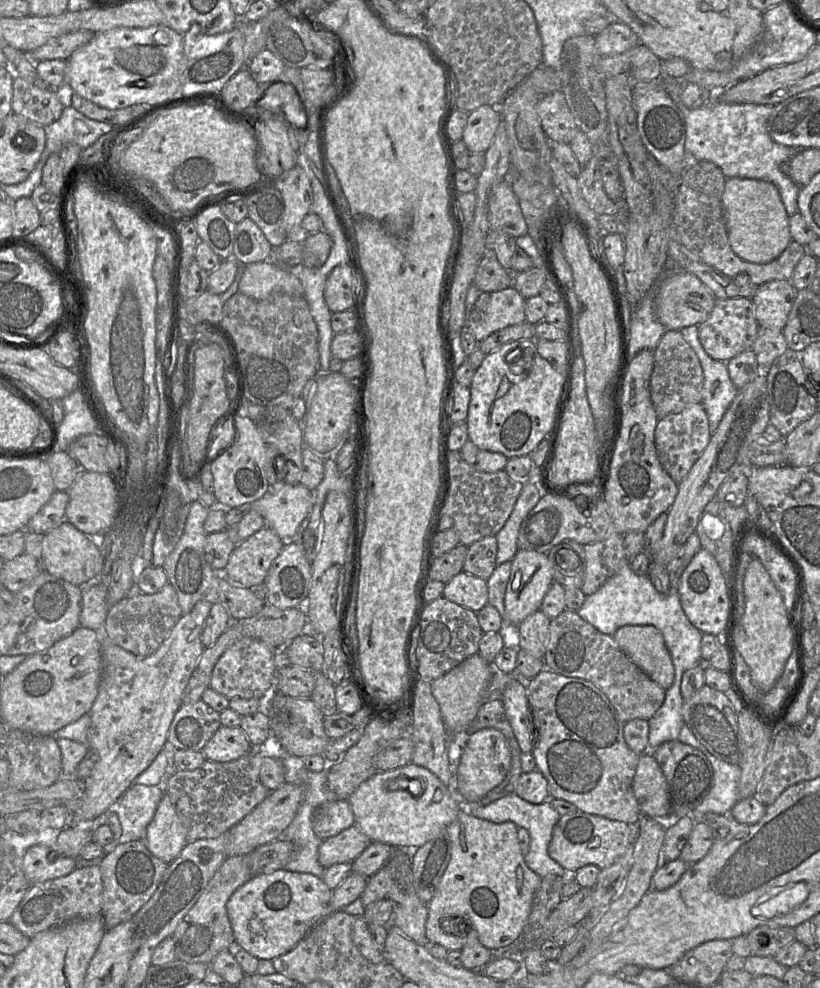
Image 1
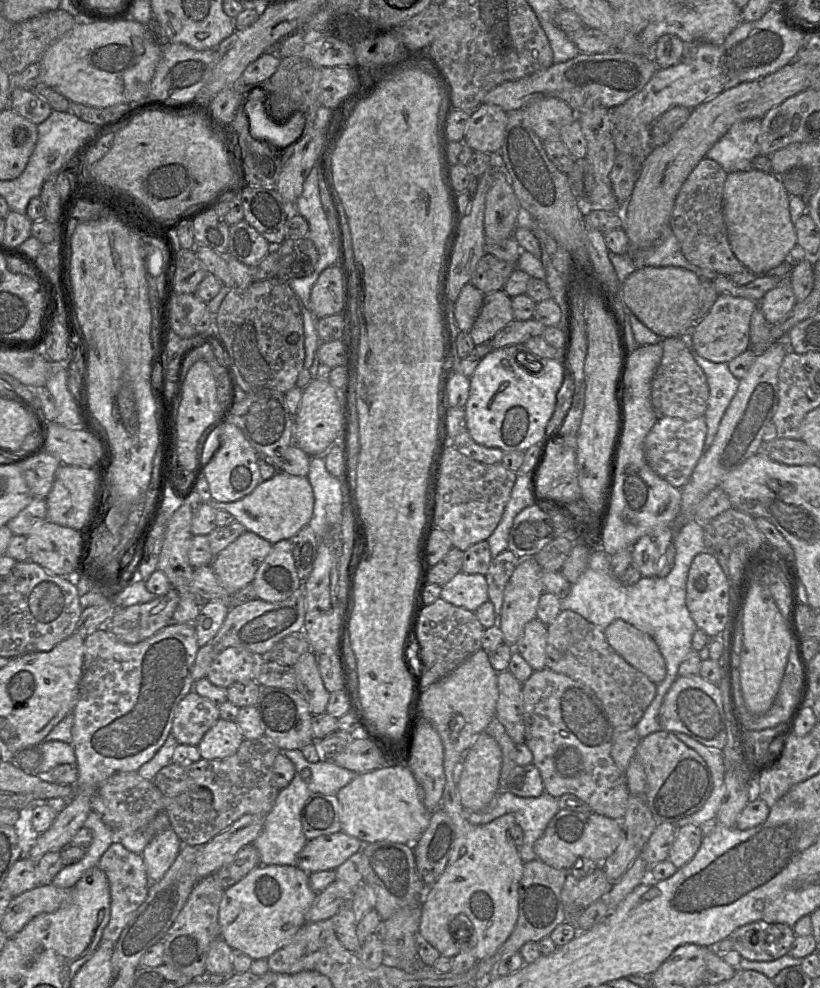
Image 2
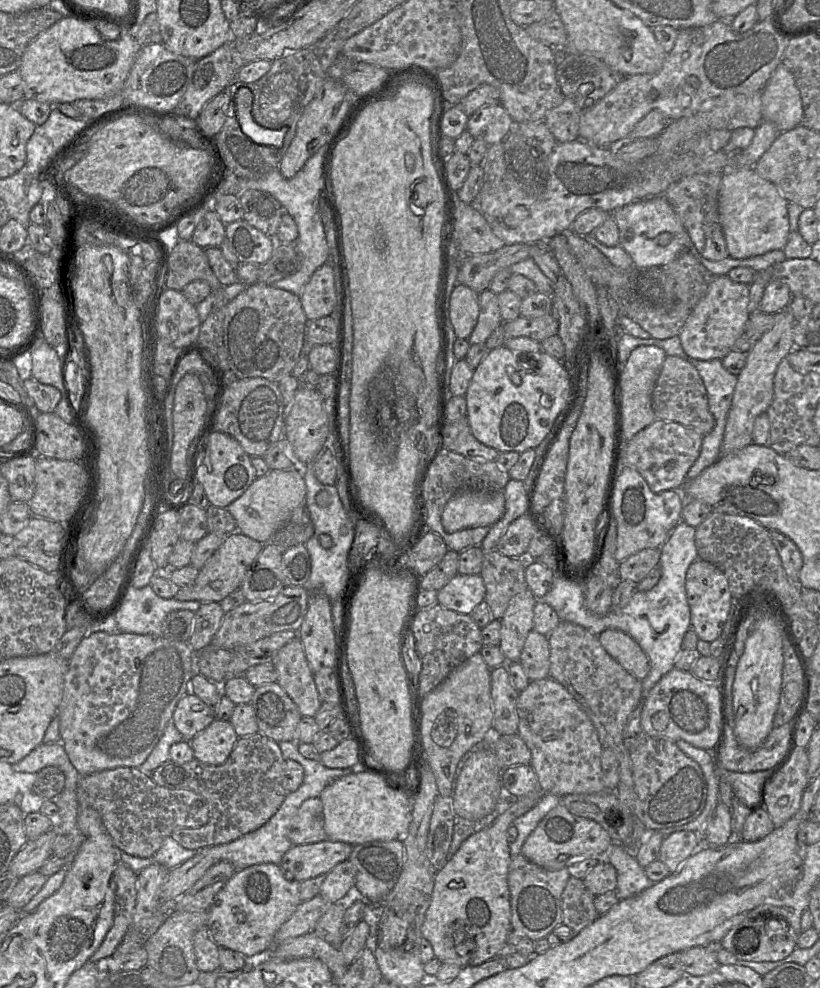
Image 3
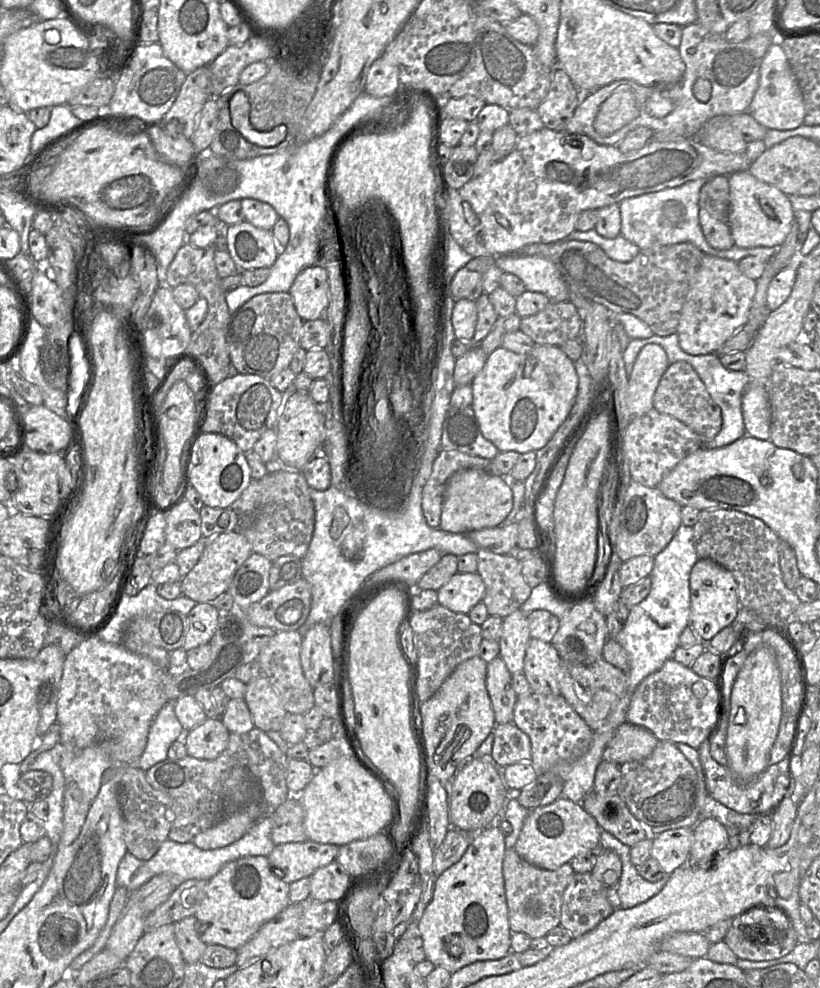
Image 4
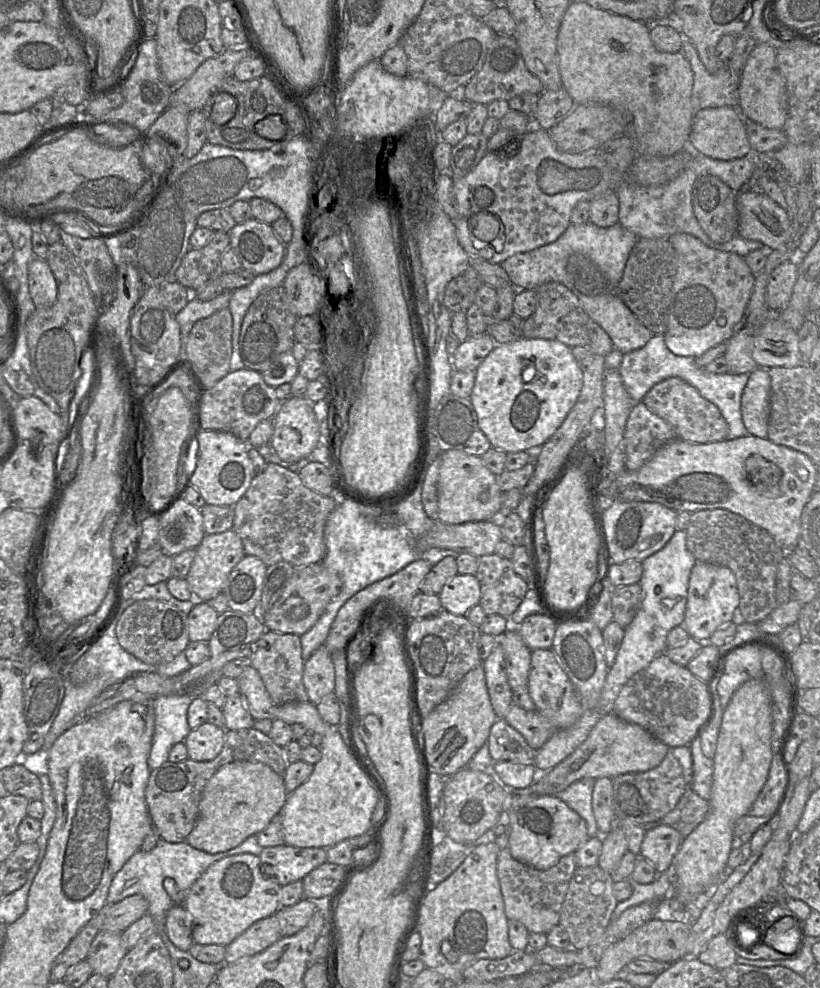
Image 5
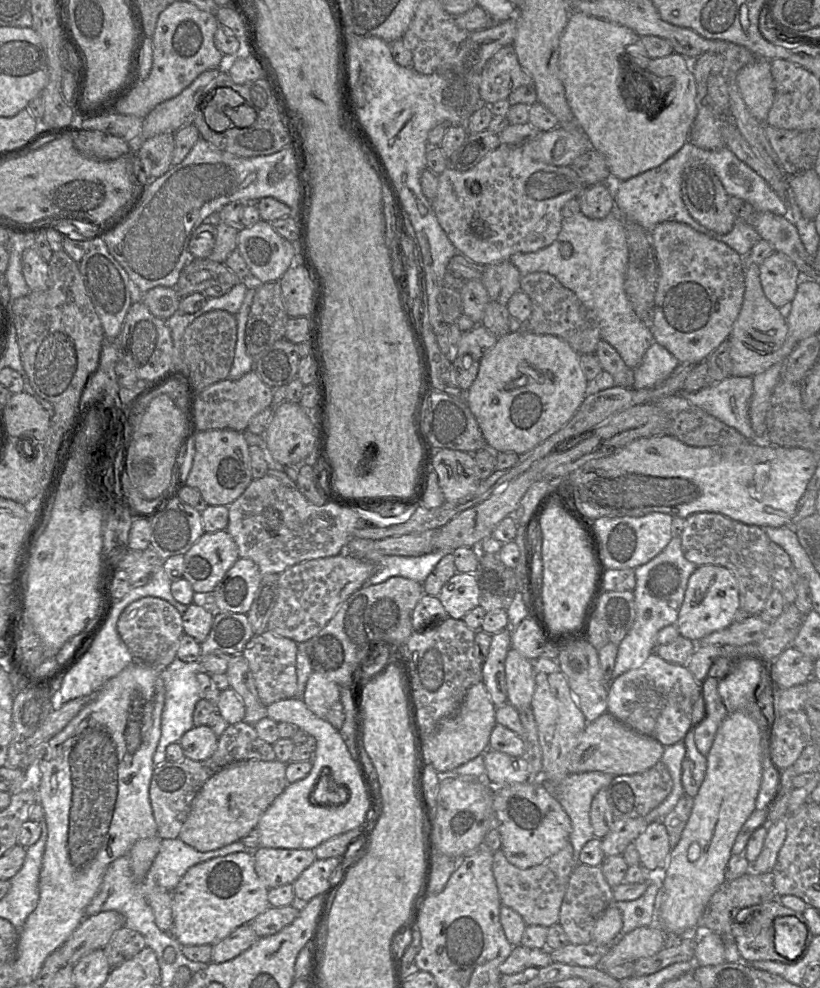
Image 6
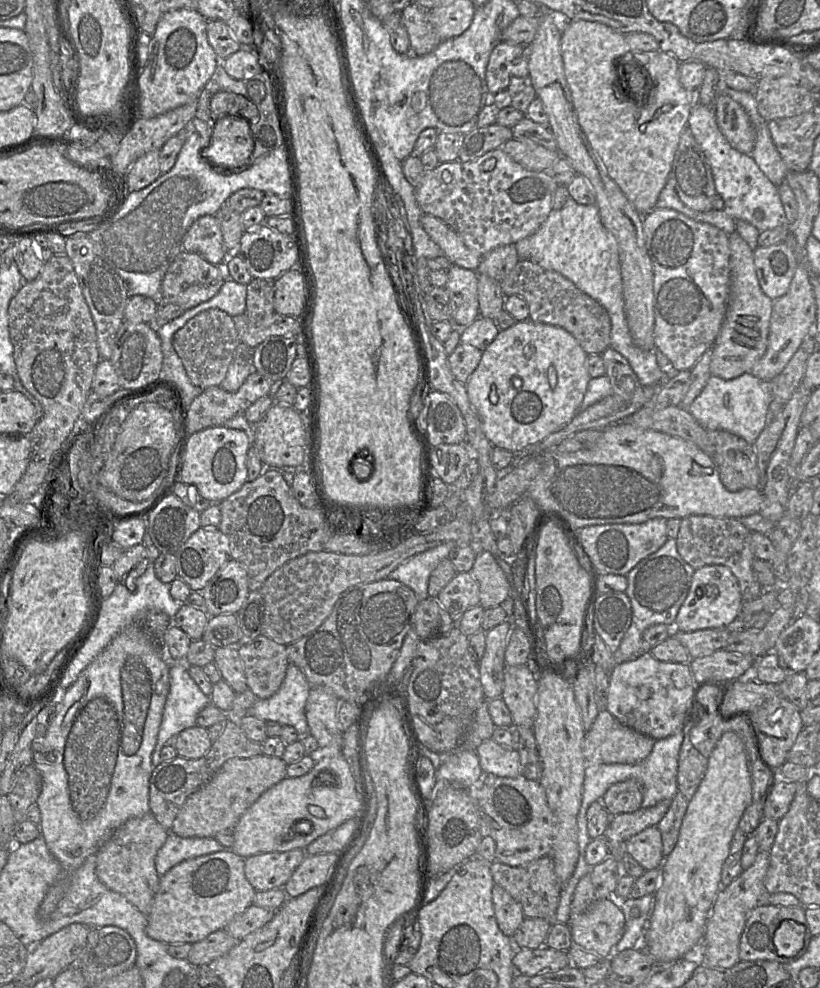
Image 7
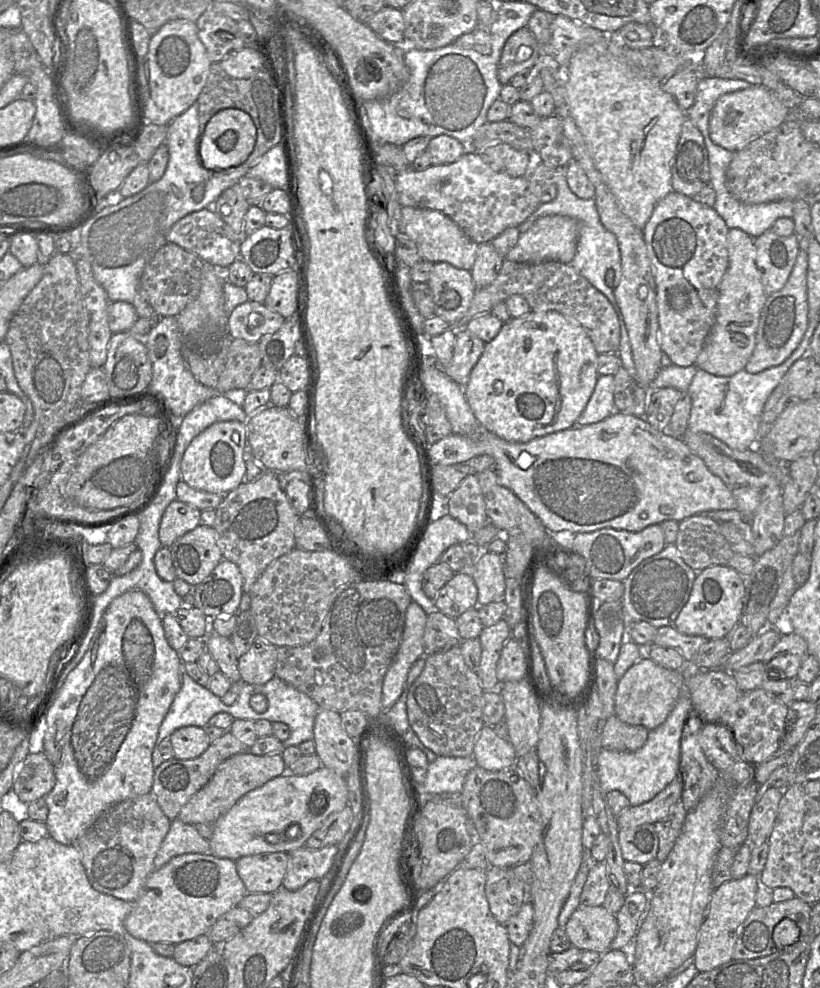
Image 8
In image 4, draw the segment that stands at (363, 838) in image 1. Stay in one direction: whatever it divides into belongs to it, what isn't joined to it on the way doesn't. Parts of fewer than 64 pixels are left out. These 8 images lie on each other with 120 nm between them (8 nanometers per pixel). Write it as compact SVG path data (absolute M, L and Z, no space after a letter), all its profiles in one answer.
M310 840L305 842L280 844L275 846L270 855L267 856L267 859L272 867L273 873L274 868L280 869L284 873L284 879L282 881L287 884L291 884L303 878L309 878L318 868L325 867L335 861L339 847L340 846L333 844L320 844Z

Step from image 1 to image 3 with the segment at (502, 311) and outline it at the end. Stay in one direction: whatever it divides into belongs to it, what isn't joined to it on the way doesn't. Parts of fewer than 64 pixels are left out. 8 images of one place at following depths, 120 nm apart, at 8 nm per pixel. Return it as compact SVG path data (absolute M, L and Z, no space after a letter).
M486 289L479 293L480 313L477 324L469 336L472 344L485 343L491 333L503 322L498 305L497 294Z

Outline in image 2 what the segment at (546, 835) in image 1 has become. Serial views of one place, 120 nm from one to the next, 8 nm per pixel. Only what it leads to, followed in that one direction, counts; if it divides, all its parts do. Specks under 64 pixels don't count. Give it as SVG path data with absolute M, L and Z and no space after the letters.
M498 783L498 797L495 808L489 813L467 812L467 820L474 825L486 824L496 818L512 813L515 816L516 824L519 825L524 833L523 844L519 847L519 854L523 863L537 859L534 852L534 843L543 835L549 822L560 810L558 798L544 792L538 797L520 797L507 790L500 790Z

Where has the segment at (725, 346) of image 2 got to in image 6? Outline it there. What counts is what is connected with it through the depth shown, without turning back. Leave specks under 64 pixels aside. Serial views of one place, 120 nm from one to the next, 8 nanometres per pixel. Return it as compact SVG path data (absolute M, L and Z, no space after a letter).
M680 222L659 223L649 232L649 236L659 269L651 326L654 340L681 364L705 361L713 350L728 339L741 310L745 292L744 257L725 243Z

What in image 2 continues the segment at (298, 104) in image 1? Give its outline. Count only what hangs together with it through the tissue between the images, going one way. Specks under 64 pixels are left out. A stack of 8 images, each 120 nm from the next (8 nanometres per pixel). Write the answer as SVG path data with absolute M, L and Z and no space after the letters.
M255 88L249 93L245 110L250 134L255 139L285 148L301 137L305 127L305 116L302 112L296 112L286 122L277 123L265 111L266 98L267 93L260 88Z

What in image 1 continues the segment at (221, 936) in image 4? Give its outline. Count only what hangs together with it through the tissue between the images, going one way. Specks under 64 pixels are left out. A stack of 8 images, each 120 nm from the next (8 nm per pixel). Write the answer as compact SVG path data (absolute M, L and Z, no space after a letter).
M284 869L268 874L254 875L239 887L226 904L235 937L236 948L241 948L258 959L272 960L292 950L320 921L332 914L332 893L322 879L309 873Z

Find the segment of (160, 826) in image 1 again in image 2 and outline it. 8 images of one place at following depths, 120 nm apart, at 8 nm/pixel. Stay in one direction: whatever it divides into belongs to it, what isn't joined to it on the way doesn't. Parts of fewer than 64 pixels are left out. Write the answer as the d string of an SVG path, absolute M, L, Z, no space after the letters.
M169 829L156 835L142 853L150 886L162 879L174 863L183 844L175 831Z

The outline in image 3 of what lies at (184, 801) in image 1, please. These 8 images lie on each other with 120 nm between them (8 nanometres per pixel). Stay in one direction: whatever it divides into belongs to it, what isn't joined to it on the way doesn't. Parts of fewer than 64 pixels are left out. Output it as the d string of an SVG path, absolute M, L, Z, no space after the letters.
M258 731L238 738L228 759L221 765L208 765L195 758L185 763L172 760L163 763L151 774L156 784L167 789L192 790L206 800L210 809L210 818L205 825L198 828L177 827L171 837L184 848L198 851L204 847L228 844L263 826L277 812L288 794L282 786L284 761L278 743Z

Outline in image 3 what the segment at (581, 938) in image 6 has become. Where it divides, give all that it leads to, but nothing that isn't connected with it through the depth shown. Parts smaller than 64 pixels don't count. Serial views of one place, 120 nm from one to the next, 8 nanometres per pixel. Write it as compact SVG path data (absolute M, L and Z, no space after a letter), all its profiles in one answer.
M570 876L562 894L562 924L576 933L592 924L600 916L594 899L583 879Z

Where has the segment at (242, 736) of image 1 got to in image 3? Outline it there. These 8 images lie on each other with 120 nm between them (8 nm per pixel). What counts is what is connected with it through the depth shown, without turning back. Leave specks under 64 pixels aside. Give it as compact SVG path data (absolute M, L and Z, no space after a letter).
M215 719L189 743L196 760L208 765L221 765L228 759L238 738L229 721Z

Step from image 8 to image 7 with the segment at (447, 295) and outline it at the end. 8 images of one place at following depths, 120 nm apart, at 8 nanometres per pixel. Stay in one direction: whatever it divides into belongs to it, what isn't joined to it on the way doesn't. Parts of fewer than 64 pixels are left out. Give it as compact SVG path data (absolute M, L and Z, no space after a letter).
M451 265L445 289L451 302L451 320L469 326L479 315L477 272Z

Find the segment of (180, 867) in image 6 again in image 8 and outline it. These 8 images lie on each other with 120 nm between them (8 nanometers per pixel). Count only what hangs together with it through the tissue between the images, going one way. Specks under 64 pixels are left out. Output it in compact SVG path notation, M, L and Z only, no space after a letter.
M176 818L171 821L170 829L155 856L154 867L159 869L173 857L189 853L210 854L209 841L198 833L194 825Z

